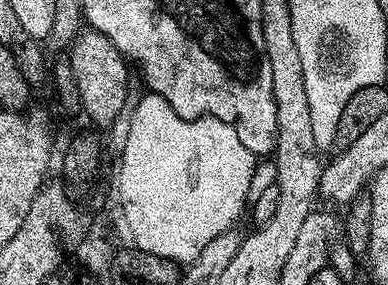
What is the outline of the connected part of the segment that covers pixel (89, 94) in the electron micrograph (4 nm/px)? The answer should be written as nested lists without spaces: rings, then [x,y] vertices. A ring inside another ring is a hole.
[[[91,29],[79,32],[70,44],[70,62],[78,85],[83,114],[89,115],[98,126],[111,128],[121,118],[128,101],[128,67],[124,54],[102,33]]]

